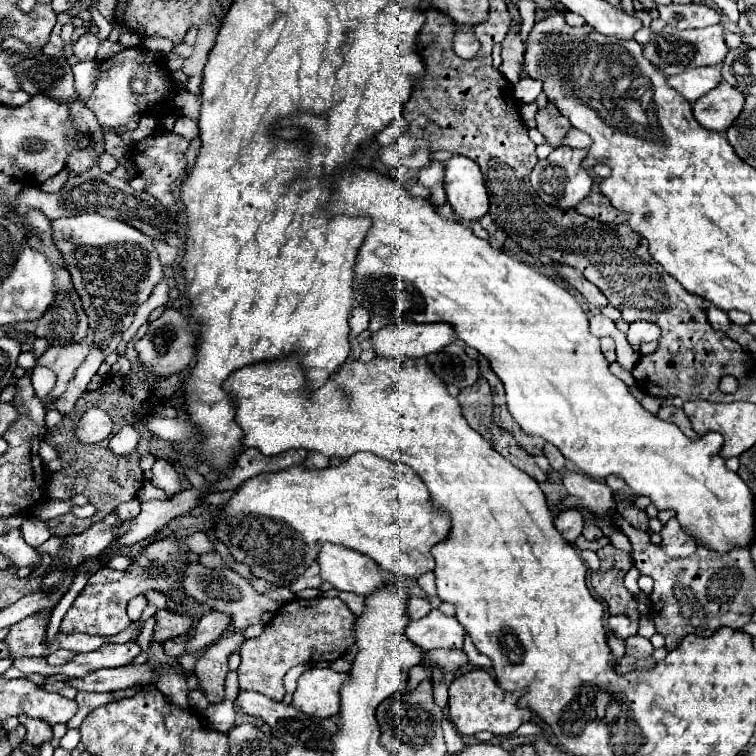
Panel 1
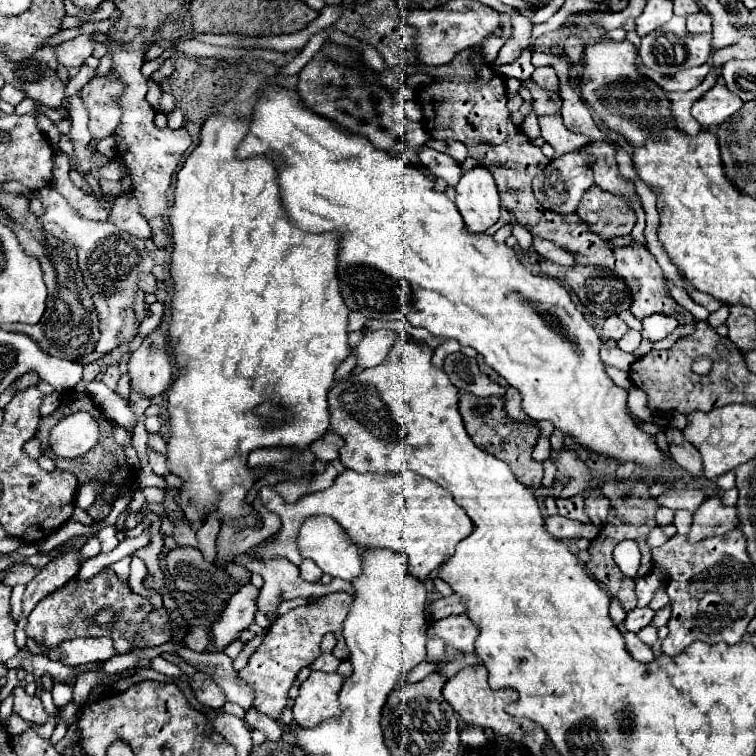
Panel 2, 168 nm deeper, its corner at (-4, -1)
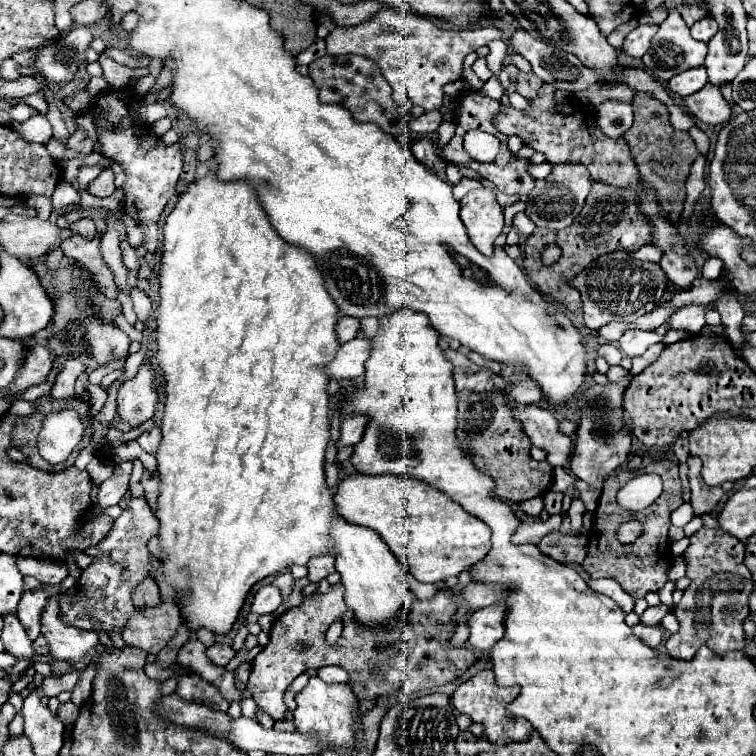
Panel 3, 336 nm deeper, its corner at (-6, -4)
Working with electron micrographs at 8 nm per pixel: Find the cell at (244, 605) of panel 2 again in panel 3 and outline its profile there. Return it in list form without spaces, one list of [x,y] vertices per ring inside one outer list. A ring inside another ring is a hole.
[[[262,586],[258,588],[258,592],[254,594],[250,612],[260,612],[260,614],[272,614],[282,602],[282,596],[278,592],[278,588],[274,586]]]

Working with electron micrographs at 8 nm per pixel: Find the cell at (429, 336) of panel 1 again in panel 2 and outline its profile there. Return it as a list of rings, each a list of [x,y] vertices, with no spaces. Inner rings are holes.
[[[382,329],[382,331],[366,331],[364,337],[360,339],[360,343],[354,347],[354,355],[356,355],[356,365],[360,367],[376,367],[384,361],[384,357],[388,355],[388,351],[392,349],[392,345],[396,343],[398,333],[390,331],[390,329]]]

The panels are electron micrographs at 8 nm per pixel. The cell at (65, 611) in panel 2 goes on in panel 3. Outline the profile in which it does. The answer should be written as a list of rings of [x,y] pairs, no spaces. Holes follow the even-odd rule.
[[[130,498],[130,508],[126,508],[122,516],[114,520],[112,530],[98,544],[100,554],[96,556],[96,560],[86,568],[82,578],[70,590],[60,594],[60,620],[80,630],[102,630],[106,634],[122,632],[122,628],[126,628],[126,622],[136,610],[132,602],[132,592],[150,574],[150,552],[146,548],[146,542],[152,536],[158,536],[158,528],[160,522],[152,514],[146,500]],[[112,548],[126,552],[126,560],[122,564],[114,564],[108,560]]]

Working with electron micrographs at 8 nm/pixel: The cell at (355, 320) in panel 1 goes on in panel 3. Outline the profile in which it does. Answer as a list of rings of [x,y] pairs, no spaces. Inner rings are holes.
[[[344,316],[338,320],[338,326],[336,326],[336,332],[338,332],[338,340],[340,342],[348,342],[352,338],[356,338],[356,332],[360,330],[360,320],[358,318],[350,318],[350,316]]]

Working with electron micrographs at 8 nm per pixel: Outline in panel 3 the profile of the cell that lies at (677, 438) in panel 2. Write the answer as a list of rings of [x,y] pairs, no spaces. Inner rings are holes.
[[[690,456],[688,458],[688,468],[690,468],[690,472],[688,472],[688,476],[690,476],[690,488],[692,488],[692,500],[690,502],[692,502],[694,512],[698,516],[704,514],[704,512],[712,512],[716,508],[718,500],[724,496],[724,490],[718,488],[718,486],[710,488],[702,480],[702,476],[700,476],[702,464],[700,464],[698,456]]]

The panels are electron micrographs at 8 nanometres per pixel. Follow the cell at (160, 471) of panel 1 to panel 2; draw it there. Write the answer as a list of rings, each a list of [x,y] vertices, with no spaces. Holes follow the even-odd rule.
[[[148,449],[148,461],[150,461],[150,465],[152,465],[154,473],[158,473],[158,475],[168,473],[168,467],[166,467],[166,457],[164,457],[162,453]]]

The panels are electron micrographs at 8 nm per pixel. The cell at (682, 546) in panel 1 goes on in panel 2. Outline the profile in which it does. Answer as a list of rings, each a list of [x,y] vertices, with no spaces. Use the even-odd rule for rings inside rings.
[[[710,497],[694,513],[694,523],[690,527],[688,541],[698,543],[702,539],[726,533],[738,525],[740,525],[738,509],[736,507],[724,507],[720,497]]]

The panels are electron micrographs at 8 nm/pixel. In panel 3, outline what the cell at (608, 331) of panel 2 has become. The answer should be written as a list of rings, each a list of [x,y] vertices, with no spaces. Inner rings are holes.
[[[624,330],[624,334],[618,340],[618,348],[628,356],[640,356],[644,354],[652,344],[660,342],[660,334],[644,332],[644,330]]]

